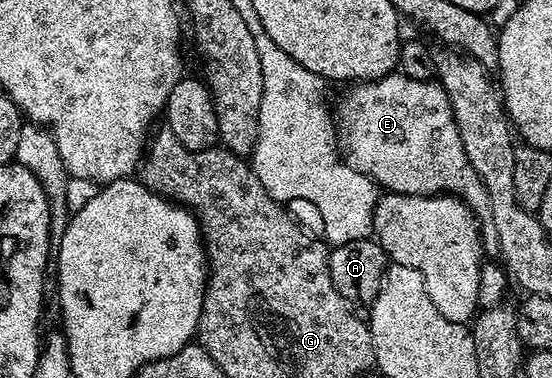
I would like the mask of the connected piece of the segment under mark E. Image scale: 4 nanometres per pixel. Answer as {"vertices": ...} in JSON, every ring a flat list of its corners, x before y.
{"vertices":[[394,70,388,76,380,76,378,80,366,80,357,82,352,85,353,88,341,101,337,104,337,112,335,108,335,131,337,134,337,142,340,151,343,153,343,159,346,164,350,164,355,170,359,170,359,174,367,174,377,185,379,185,386,193,402,192,404,196,440,196,448,194,462,200,474,216,480,221,481,243,486,253,496,253,497,235,495,234,495,226,493,225,491,210,489,209,489,199,487,198,487,190,483,186,483,182,479,178,479,174,475,174,475,170,471,166,471,162,467,158,467,154,463,148,463,138,459,138,459,126,453,117,451,110,451,102,449,96,445,92,444,86,440,82,433,80,412,80,410,76,406,76,400,70]]}

